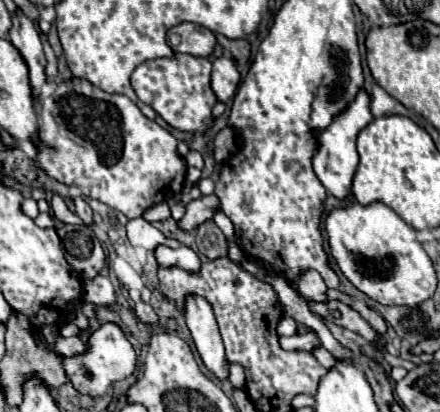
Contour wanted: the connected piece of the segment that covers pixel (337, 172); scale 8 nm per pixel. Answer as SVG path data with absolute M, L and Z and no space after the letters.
M361 88L357 92L357 96L345 106L345 110L341 110L337 116L333 116L333 122L315 136L319 148L317 148L317 154L313 156L313 170L315 170L317 178L321 180L321 184L327 188L327 192L333 194L335 198L347 196L347 190L353 182L353 174L355 174L357 164L359 164L355 138L357 138L359 130L363 130L371 120L373 120L371 96L365 92L365 88Z

